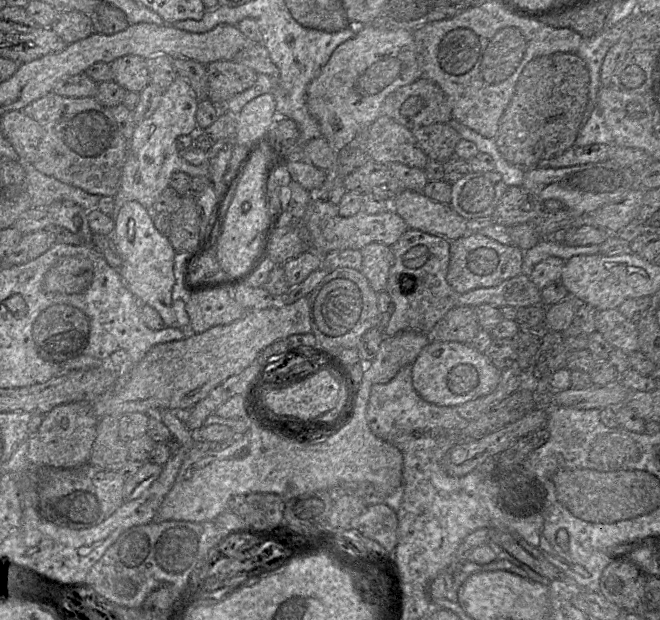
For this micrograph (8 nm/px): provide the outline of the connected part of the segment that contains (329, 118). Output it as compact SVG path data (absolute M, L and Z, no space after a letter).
M357 26L357 34L336 48L329 61L308 85L306 103L309 113L319 124L322 137L334 150L340 151L382 115L382 105L389 94L421 77L413 31Z

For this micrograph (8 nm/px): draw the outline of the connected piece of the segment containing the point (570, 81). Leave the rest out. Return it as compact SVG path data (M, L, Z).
M557 52L531 60L518 79L494 138L502 157L509 164L530 169L539 167L542 161L557 157L574 146L588 103L589 84L590 75L586 63L576 53Z

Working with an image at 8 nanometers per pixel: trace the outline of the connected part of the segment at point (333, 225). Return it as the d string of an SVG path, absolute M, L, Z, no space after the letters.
M313 196L307 206L303 223L309 230L313 250L319 255L344 250L361 250L370 243L380 243L388 247L393 246L408 229L405 221L391 208L380 214L368 214L362 209L351 217L341 217L338 205L335 205L323 197Z

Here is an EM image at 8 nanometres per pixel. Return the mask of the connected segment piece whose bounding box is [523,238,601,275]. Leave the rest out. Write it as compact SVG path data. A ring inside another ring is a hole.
M542 238L534 247L524 251L523 273L529 275L534 266L549 257L558 257L566 261L577 255L599 253L600 245L570 246L552 238Z

